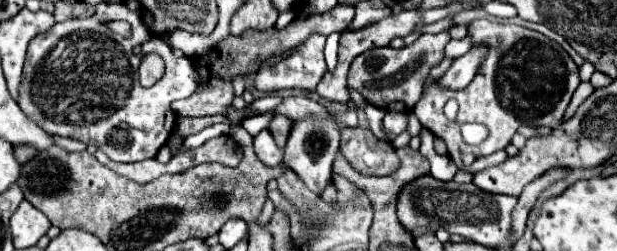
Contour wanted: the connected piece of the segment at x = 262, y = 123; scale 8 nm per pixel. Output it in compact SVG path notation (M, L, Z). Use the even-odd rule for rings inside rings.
M269 111L269 113L263 113L263 115L253 115L253 117L247 117L247 119L243 119L241 121L241 125L249 131L249 135L257 135L261 129L267 129L269 127L269 121L275 117L275 113L273 111Z

